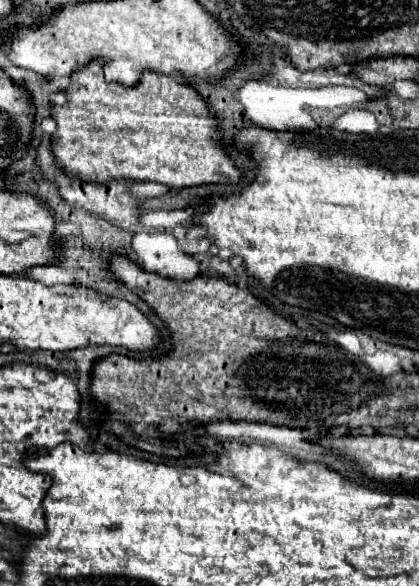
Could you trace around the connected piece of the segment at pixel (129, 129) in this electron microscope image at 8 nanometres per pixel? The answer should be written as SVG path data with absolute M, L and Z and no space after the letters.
M90 60L88 66L76 70L76 84L70 84L66 94L66 104L52 104L52 120L56 122L56 132L52 134L52 154L56 164L64 168L70 178L80 178L86 182L108 182L108 180L152 180L170 188L200 186L200 184L236 184L240 172L234 162L218 146L220 134L216 122L208 118L208 106L198 96L192 86L176 82L168 74L142 72L140 82L134 86L124 86L118 82L106 82L104 62Z

